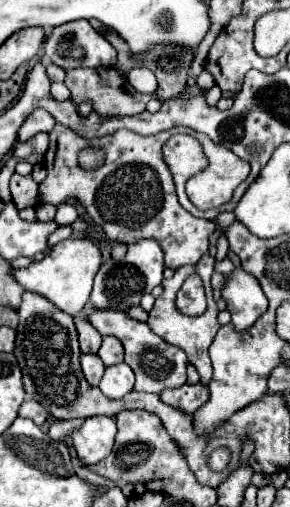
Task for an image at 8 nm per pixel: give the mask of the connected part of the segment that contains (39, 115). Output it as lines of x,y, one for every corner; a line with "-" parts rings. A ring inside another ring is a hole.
38,108
36,112
32,112
32,116
28,116
28,120
22,124
20,128
20,142
28,142
32,136
36,136
38,132
50,132
54,128
56,120
52,114
48,114
46,110

